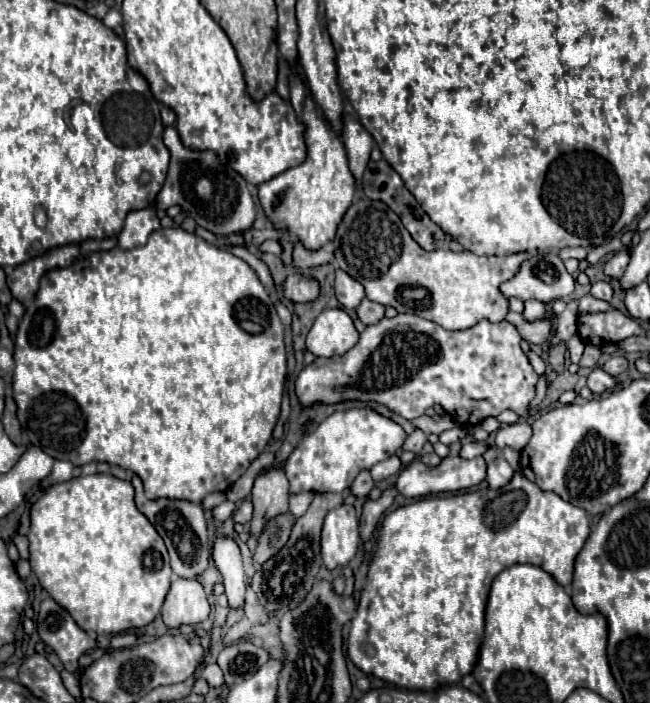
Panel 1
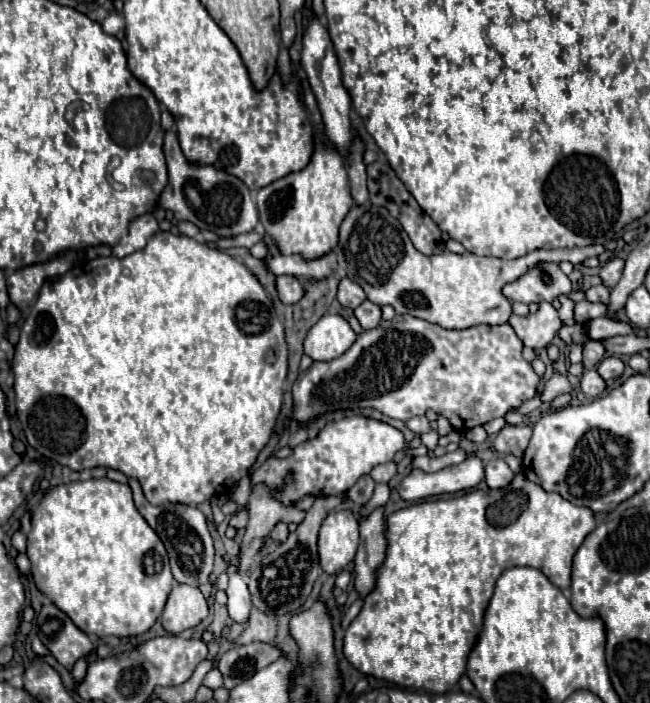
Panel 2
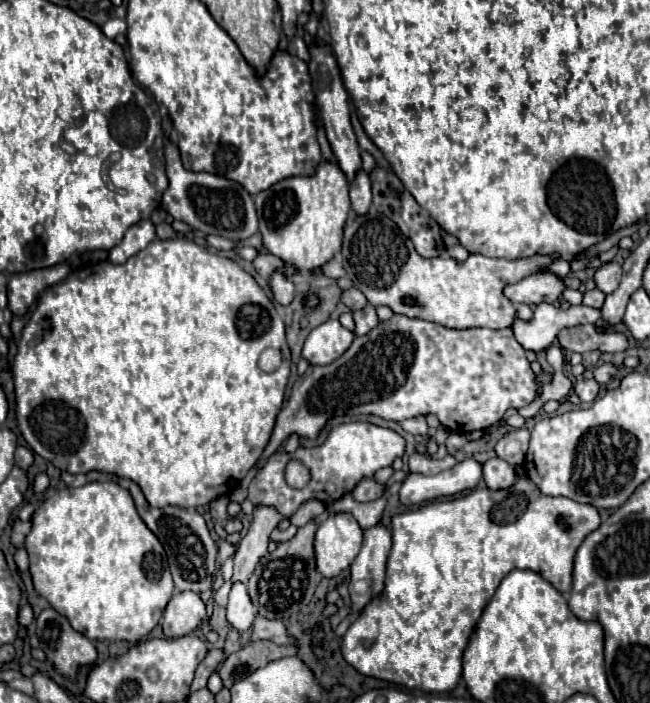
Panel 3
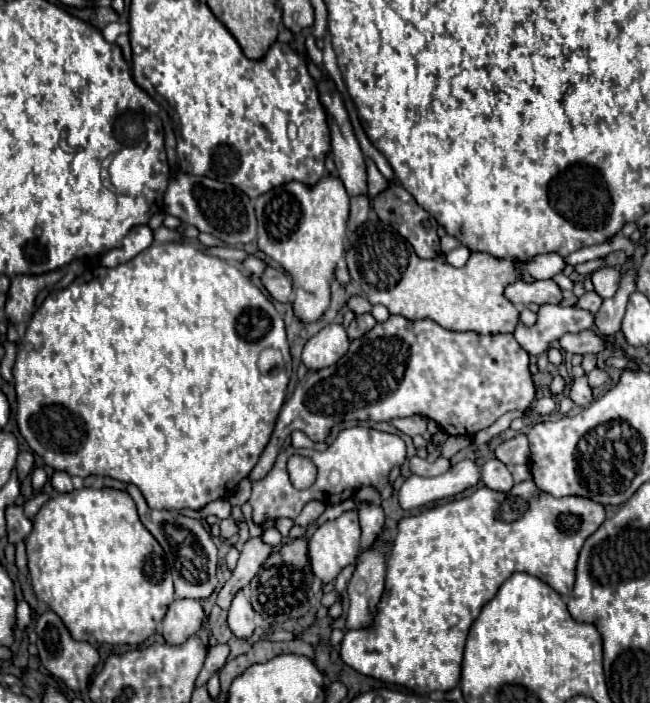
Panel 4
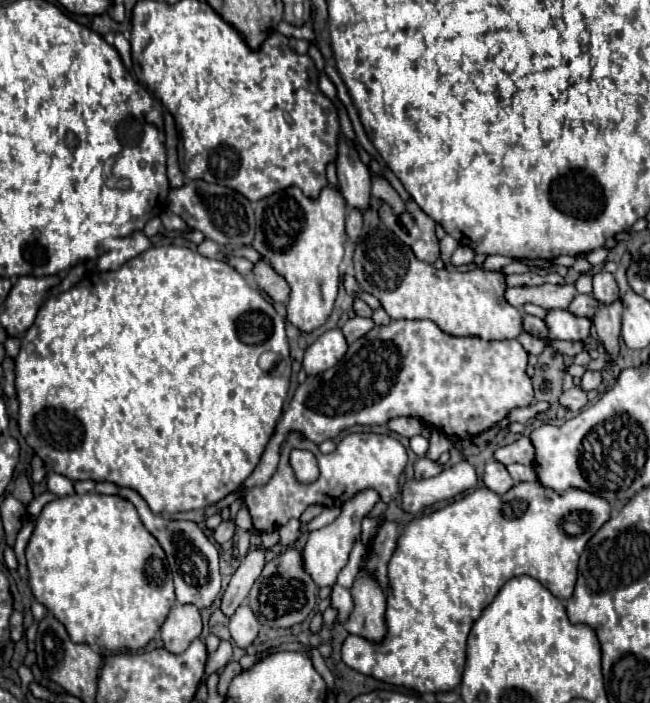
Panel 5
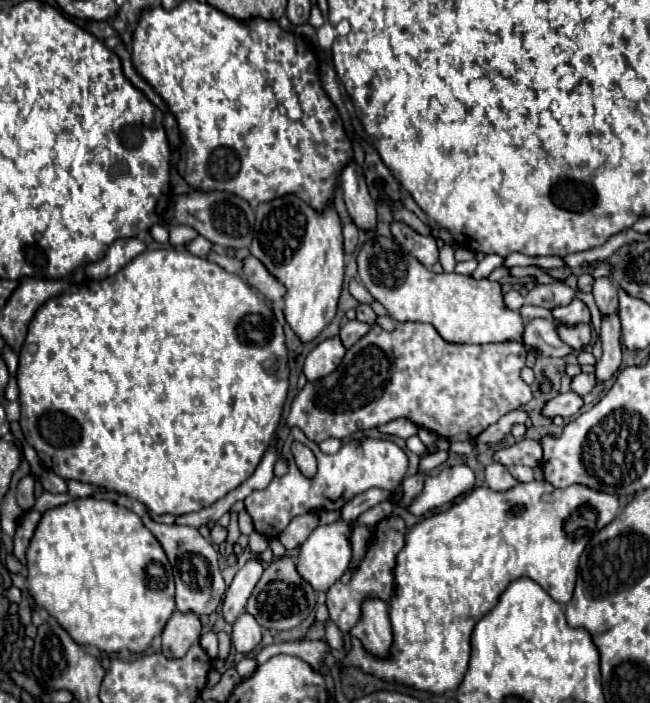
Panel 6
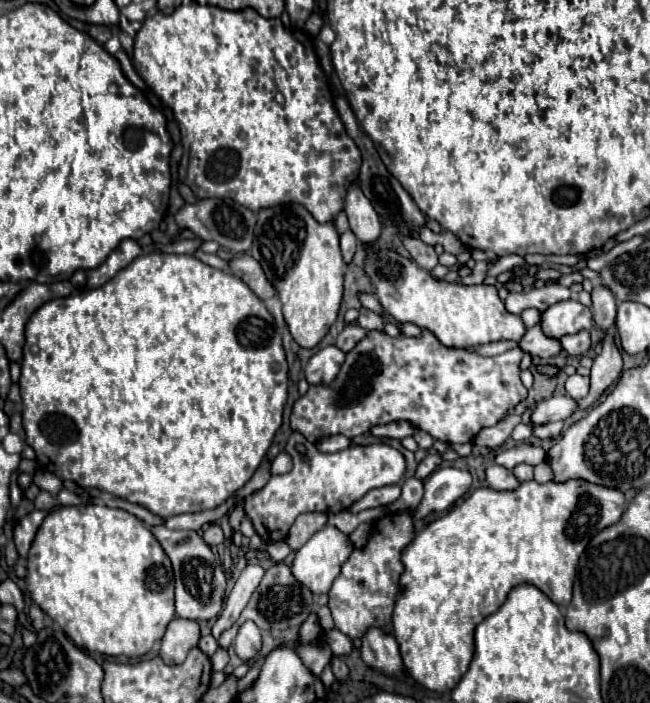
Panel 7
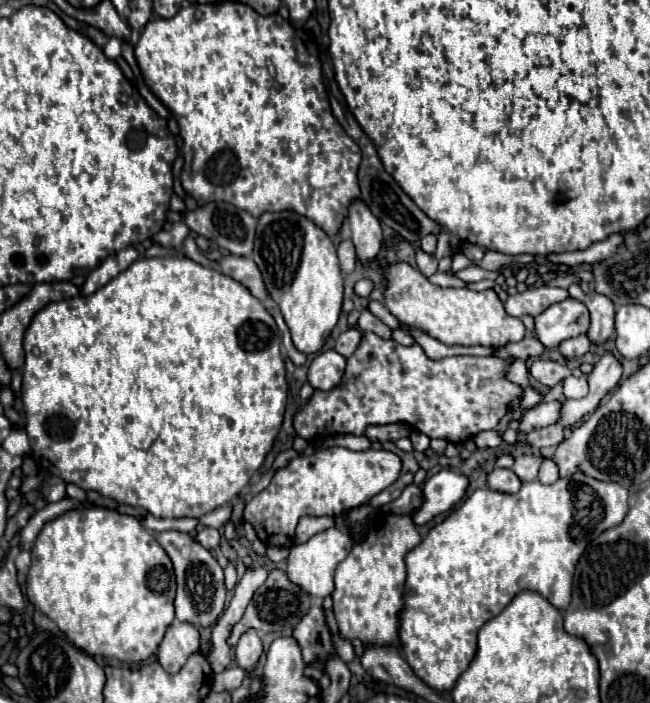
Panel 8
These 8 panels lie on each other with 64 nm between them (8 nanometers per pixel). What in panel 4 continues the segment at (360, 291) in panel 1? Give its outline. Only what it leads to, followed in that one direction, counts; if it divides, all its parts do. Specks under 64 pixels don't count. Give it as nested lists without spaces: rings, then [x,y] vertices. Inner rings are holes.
[[[354,296],[348,300],[348,308],[354,312],[354,314],[368,314],[372,310],[372,304],[366,300],[366,298],[360,298],[360,296]]]

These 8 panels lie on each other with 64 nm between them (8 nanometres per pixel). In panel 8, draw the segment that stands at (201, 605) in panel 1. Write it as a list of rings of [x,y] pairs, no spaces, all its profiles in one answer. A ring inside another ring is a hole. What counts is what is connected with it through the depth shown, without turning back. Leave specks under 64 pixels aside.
[[[174,622],[160,648],[158,648],[158,662],[168,674],[176,674],[188,660],[190,654],[200,650],[200,634],[194,626],[186,626],[186,622]]]

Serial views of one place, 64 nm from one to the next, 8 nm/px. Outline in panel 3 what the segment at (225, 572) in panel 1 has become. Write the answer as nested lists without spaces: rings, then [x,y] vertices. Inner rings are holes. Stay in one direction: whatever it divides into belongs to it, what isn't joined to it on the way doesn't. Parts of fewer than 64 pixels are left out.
[[[242,582],[234,584],[230,590],[230,600],[228,600],[228,622],[238,632],[246,632],[252,628],[254,618],[256,618],[256,610],[250,602],[246,586]]]

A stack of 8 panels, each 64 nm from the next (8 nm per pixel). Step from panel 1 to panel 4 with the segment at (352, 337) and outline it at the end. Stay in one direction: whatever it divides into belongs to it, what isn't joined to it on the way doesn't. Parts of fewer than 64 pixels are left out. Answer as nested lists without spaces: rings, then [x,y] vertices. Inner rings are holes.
[[[328,324],[306,342],[302,352],[302,362],[308,370],[328,368],[346,354],[348,346],[350,342],[348,342],[344,326]]]

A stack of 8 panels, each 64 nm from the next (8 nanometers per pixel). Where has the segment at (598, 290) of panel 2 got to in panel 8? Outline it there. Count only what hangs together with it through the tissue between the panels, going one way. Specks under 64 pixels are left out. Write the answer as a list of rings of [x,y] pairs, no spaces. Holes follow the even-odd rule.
[[[566,298],[552,304],[534,318],[534,336],[542,342],[544,348],[554,350],[560,346],[560,342],[586,334],[588,326],[588,308],[574,298]]]

